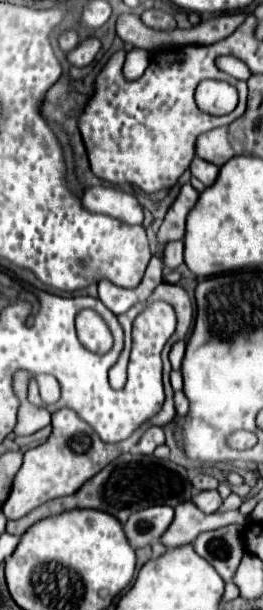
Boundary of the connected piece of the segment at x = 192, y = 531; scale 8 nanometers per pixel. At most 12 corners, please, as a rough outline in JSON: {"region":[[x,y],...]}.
{"region":[[193,502],[175,508],[161,538],[167,548],[191,544],[201,532],[247,524],[239,510],[203,514]]}

